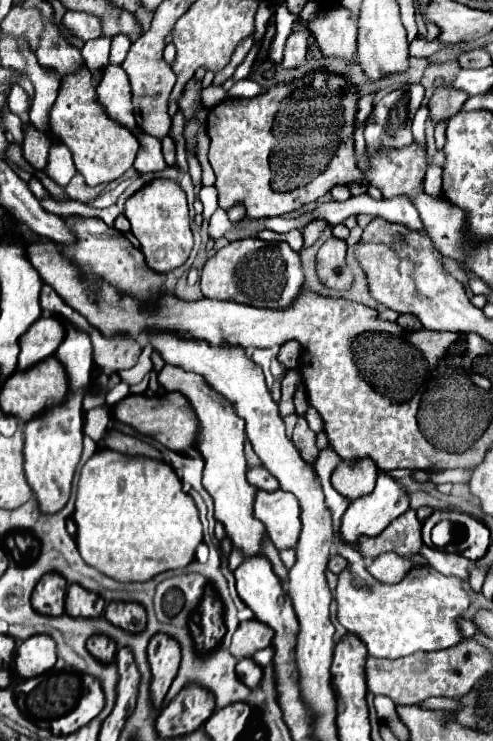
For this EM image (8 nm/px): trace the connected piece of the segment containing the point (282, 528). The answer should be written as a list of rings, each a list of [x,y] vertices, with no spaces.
[[[258,490],[254,498],[254,516],[264,522],[266,532],[278,550],[294,548],[302,526],[298,522],[298,500],[294,494],[284,490]]]

